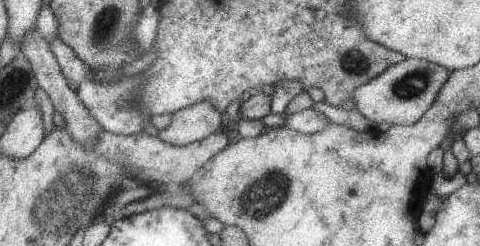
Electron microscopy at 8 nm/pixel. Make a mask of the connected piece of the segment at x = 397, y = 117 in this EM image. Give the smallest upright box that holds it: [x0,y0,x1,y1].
[351,58,453,126]

